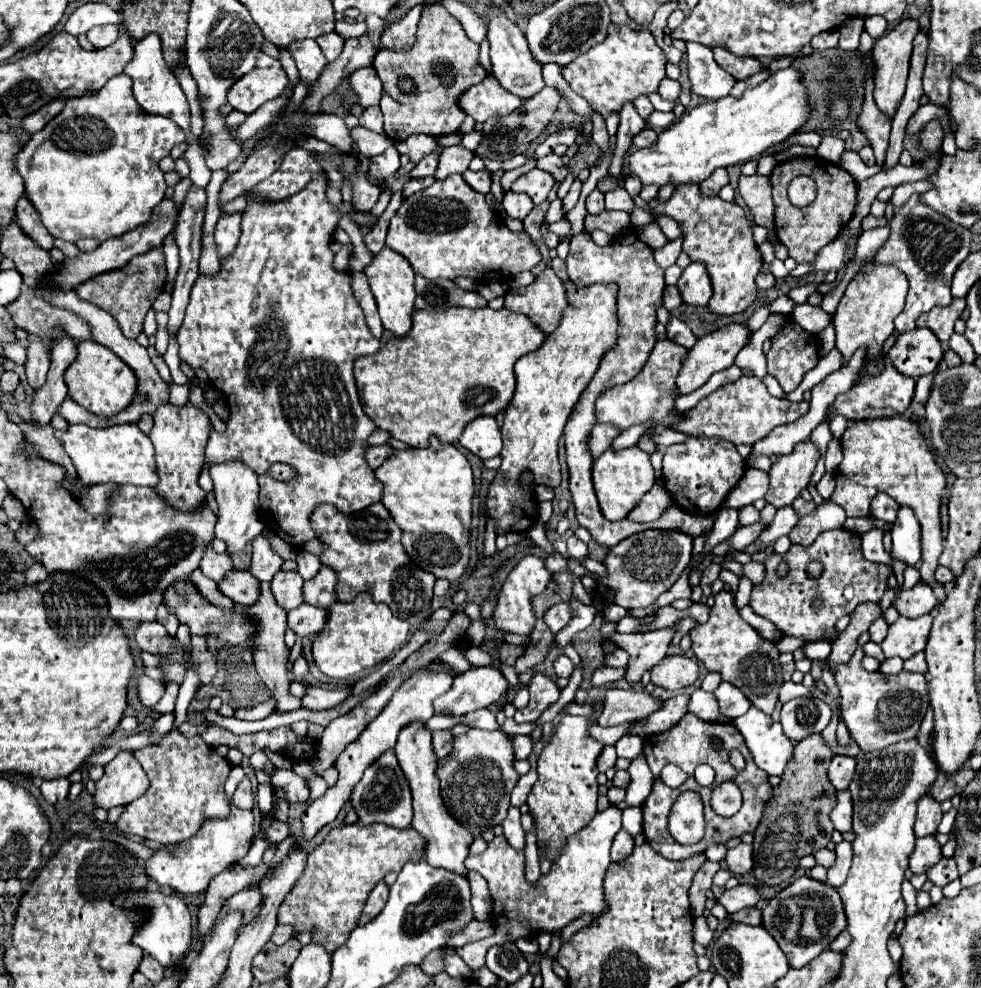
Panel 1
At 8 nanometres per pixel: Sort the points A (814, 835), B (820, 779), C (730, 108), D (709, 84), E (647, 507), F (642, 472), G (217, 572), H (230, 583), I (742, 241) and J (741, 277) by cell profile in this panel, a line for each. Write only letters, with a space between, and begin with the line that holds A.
A B
C
D
E
F
G
H
I J

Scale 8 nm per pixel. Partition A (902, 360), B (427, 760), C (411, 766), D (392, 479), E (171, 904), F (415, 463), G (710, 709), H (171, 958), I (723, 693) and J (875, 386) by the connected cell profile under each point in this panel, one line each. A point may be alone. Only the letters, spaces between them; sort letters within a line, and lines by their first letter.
A
B C
D F
E H
G
I
J

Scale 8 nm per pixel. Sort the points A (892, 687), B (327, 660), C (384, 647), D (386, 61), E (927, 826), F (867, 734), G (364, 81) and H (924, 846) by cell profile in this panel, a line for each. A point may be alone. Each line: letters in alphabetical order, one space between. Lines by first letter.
A F
B C
D
E
G
H

